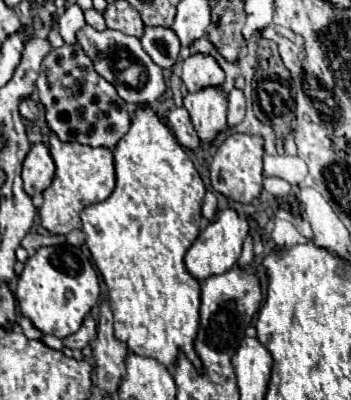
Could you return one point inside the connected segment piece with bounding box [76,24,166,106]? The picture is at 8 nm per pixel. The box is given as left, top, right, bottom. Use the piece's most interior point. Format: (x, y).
(120, 58)

